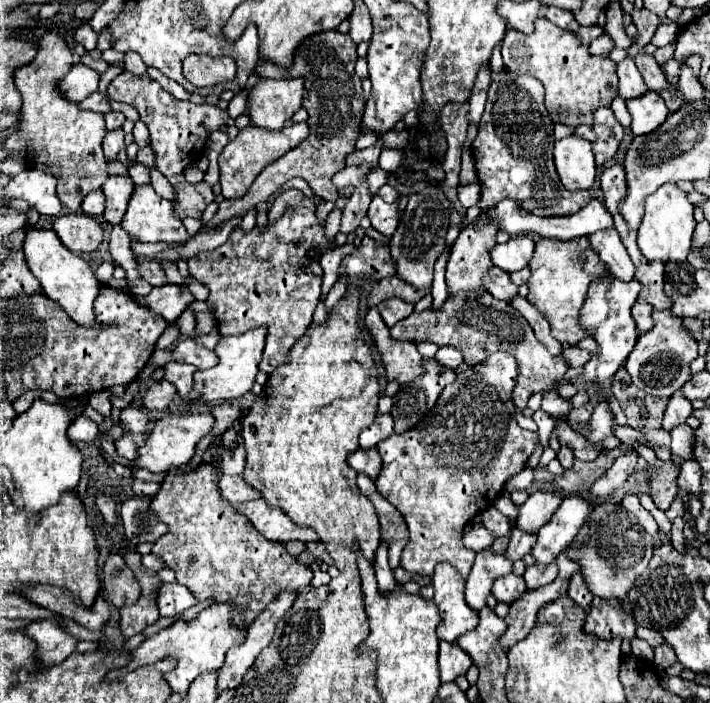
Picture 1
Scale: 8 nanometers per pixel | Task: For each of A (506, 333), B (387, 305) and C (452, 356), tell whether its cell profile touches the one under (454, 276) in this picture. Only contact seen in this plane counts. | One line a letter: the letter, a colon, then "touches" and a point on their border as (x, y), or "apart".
A: touches (467, 294)
B: apart
C: apart

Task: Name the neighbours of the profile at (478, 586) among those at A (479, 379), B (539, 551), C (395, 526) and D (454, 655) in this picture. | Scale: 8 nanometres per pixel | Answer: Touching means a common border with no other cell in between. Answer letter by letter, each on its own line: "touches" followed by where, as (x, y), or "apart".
A: touches (471, 567)
B: apart
C: apart
D: apart

